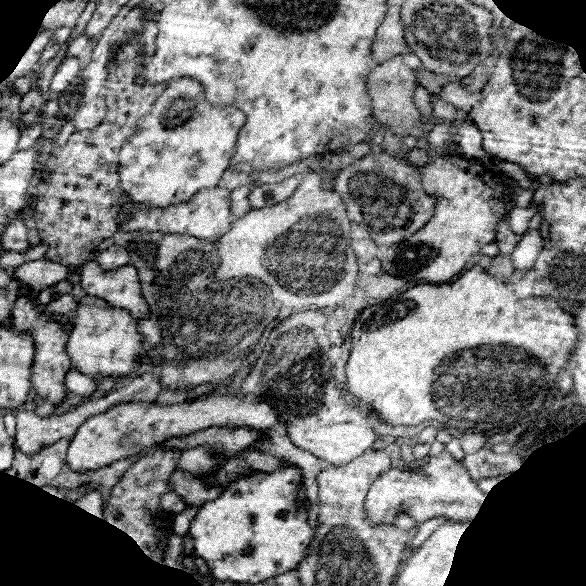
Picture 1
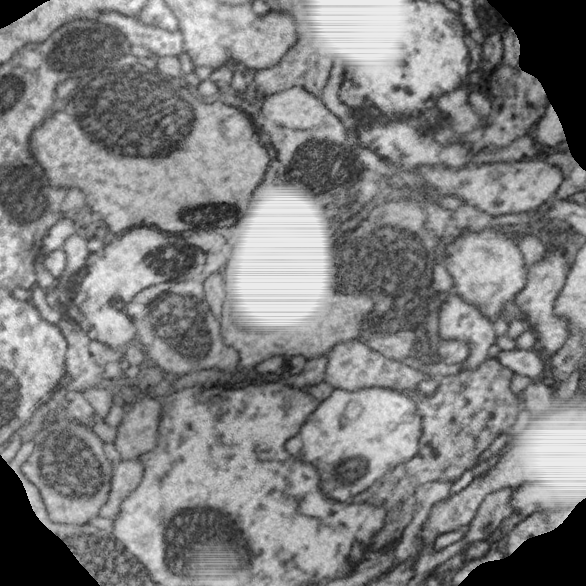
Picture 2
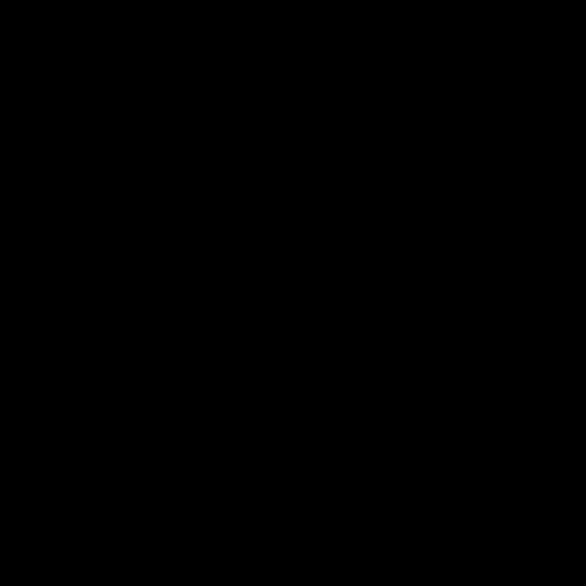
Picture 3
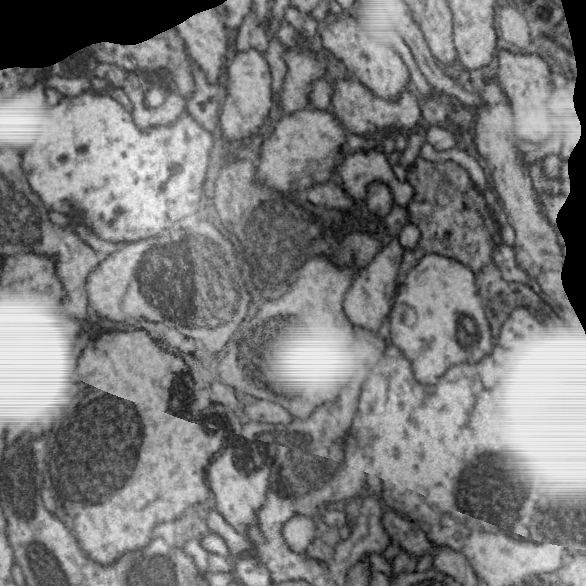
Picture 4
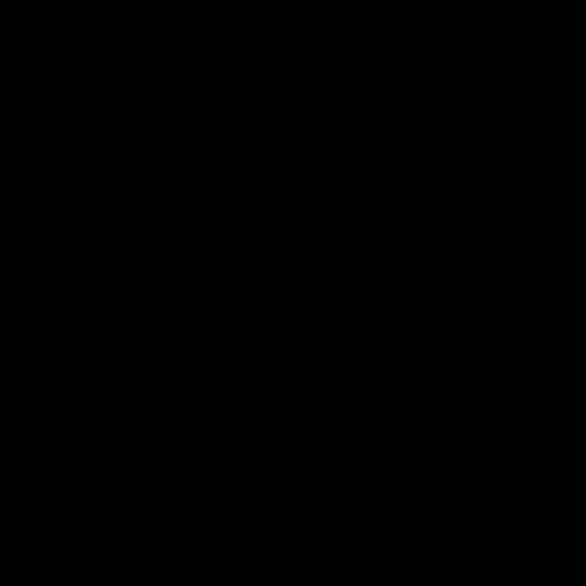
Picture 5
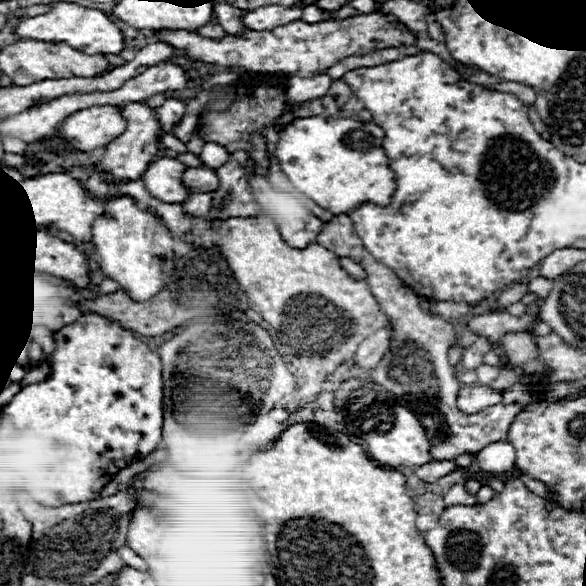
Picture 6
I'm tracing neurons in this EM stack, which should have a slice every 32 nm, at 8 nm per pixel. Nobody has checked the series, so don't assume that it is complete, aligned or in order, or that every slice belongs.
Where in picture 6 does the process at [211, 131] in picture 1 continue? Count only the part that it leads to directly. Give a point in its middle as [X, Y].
[338, 161]

